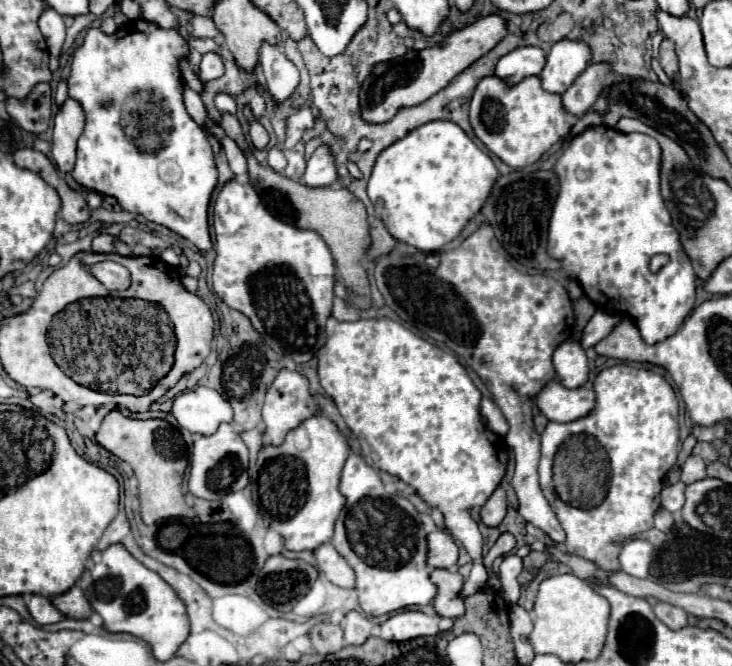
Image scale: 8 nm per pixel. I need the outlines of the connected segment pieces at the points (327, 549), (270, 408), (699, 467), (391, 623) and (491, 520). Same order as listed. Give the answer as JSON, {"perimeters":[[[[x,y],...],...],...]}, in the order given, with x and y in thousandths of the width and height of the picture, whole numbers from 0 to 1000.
{"perimeters":[[[[451,814],[432,823],[429,832],[432,832],[432,841],[434,841],[434,856],[443,859],[451,874],[456,874],[459,880],[467,880],[467,883],[484,883],[484,874],[486,874],[484,856],[459,829],[459,823]]],[[[385,553],[380,559],[377,571],[372,574],[372,580],[366,583],[363,601],[361,601],[361,613],[358,613],[358,631],[363,637],[361,667],[385,667],[396,646],[402,646],[413,631],[418,631],[421,625],[429,625],[432,619],[434,619],[434,607],[423,595],[421,571],[404,556]]],[[[943,685],[934,694],[934,700],[932,700],[929,721],[934,727],[945,727],[945,724],[954,724],[959,718],[964,718],[964,697],[962,697],[962,691],[956,685]]],[[[555,916],[536,922],[522,940],[519,955],[525,961],[560,961],[571,955],[596,955],[598,946],[598,928],[585,925],[574,916]]],[[[680,730],[675,736],[675,742],[667,748],[667,754],[658,760],[656,766],[656,781],[669,790],[678,793],[691,775],[691,739],[686,730]]]]}

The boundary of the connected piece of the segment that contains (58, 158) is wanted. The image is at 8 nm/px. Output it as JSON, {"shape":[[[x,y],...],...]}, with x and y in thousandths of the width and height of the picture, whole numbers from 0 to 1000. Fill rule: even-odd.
{"shape":[[[93,147],[74,177],[71,234],[82,258],[98,258],[104,240],[104,213],[115,195],[115,165],[98,147]]]}

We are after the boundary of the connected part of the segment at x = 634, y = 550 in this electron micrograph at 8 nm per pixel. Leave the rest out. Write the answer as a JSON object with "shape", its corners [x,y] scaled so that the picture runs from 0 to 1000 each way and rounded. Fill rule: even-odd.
{"shape":[[[885,811],[855,814],[847,829],[850,859],[869,868],[885,868],[891,835],[893,835],[893,820]]]}

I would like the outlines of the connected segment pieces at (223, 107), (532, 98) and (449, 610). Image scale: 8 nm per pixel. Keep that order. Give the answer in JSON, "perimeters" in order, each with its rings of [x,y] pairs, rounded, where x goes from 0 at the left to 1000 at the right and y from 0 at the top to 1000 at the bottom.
{"perimeters":[[[[298,141],[298,144],[295,144],[295,162],[298,162],[301,168],[322,171],[322,153],[320,153],[311,141]]],[[[664,114],[648,135],[642,150],[642,186],[650,207],[699,252],[716,252],[740,237],[768,204],[779,198],[790,174],[779,171],[765,141],[746,138],[735,114],[694,129],[680,114]]],[[[590,856],[587,871],[598,880],[598,892],[590,904],[596,922],[607,928],[628,928],[634,922],[634,901],[626,895],[631,883],[631,865],[615,856]]]]}

